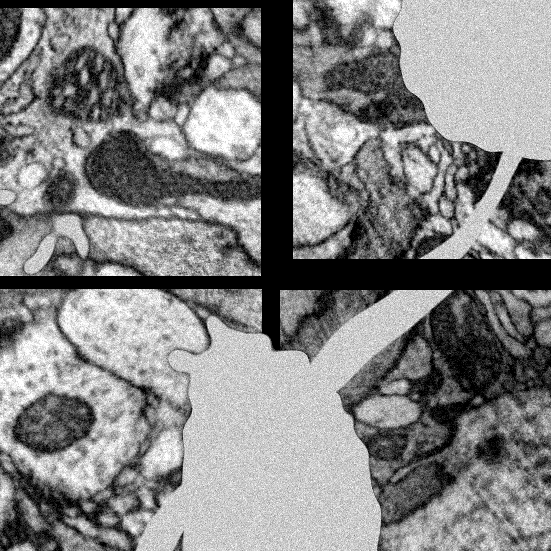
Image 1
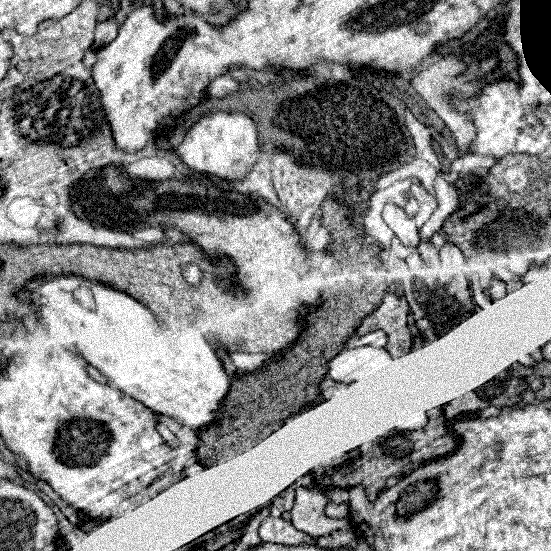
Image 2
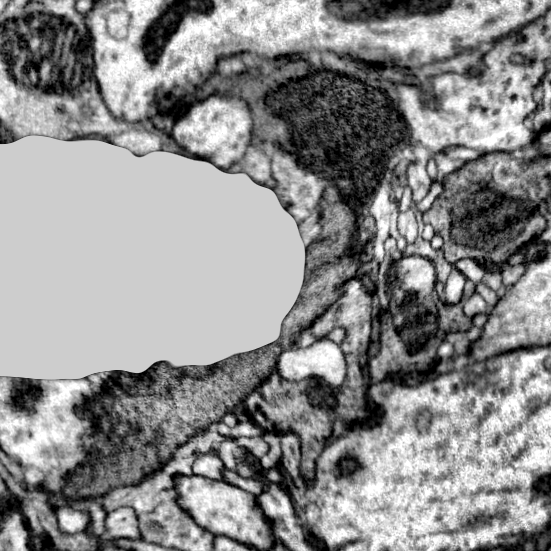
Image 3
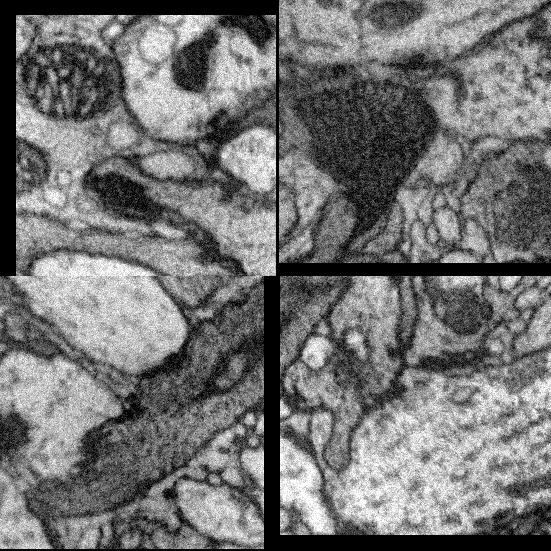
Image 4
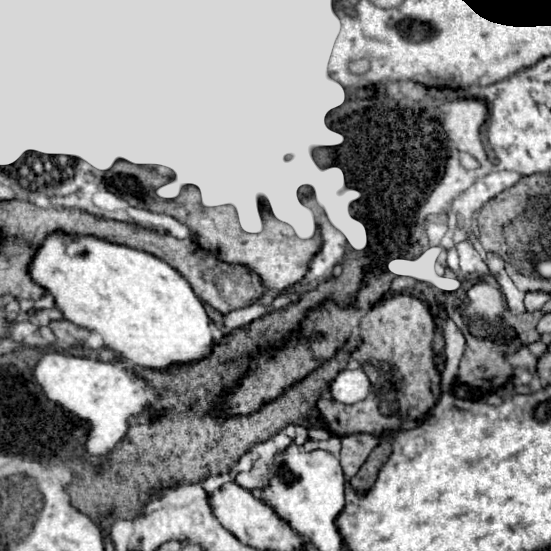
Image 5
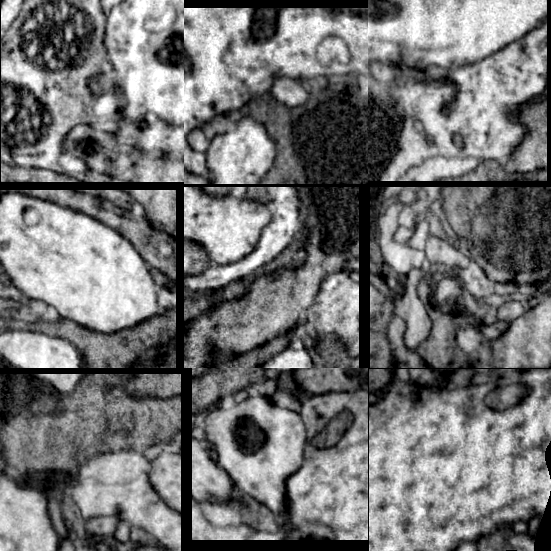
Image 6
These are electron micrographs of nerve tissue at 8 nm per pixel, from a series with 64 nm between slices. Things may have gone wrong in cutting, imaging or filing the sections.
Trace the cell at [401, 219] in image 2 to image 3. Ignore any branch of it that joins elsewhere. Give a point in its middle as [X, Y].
[406, 222]

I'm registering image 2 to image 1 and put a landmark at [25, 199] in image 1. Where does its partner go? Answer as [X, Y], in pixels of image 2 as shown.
[22, 237]

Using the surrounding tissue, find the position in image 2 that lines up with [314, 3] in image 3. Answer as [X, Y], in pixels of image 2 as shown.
[319, 22]

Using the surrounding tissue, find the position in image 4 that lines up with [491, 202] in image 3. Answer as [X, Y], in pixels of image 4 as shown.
[545, 191]

